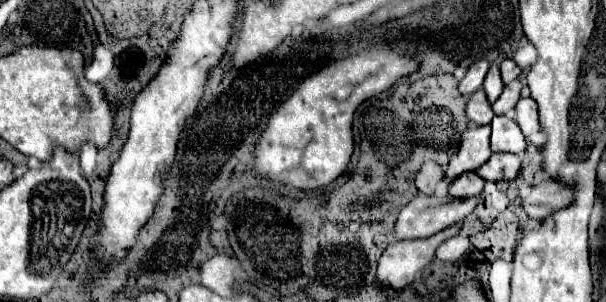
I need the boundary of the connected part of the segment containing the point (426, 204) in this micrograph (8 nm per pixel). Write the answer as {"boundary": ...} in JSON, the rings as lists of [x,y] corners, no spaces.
{"boundary":[[[415,196],[401,212],[395,224],[397,240],[413,240],[413,238],[429,238],[443,228],[453,226],[455,222],[465,220],[477,206],[479,198],[471,200],[455,200],[451,196]]]}

